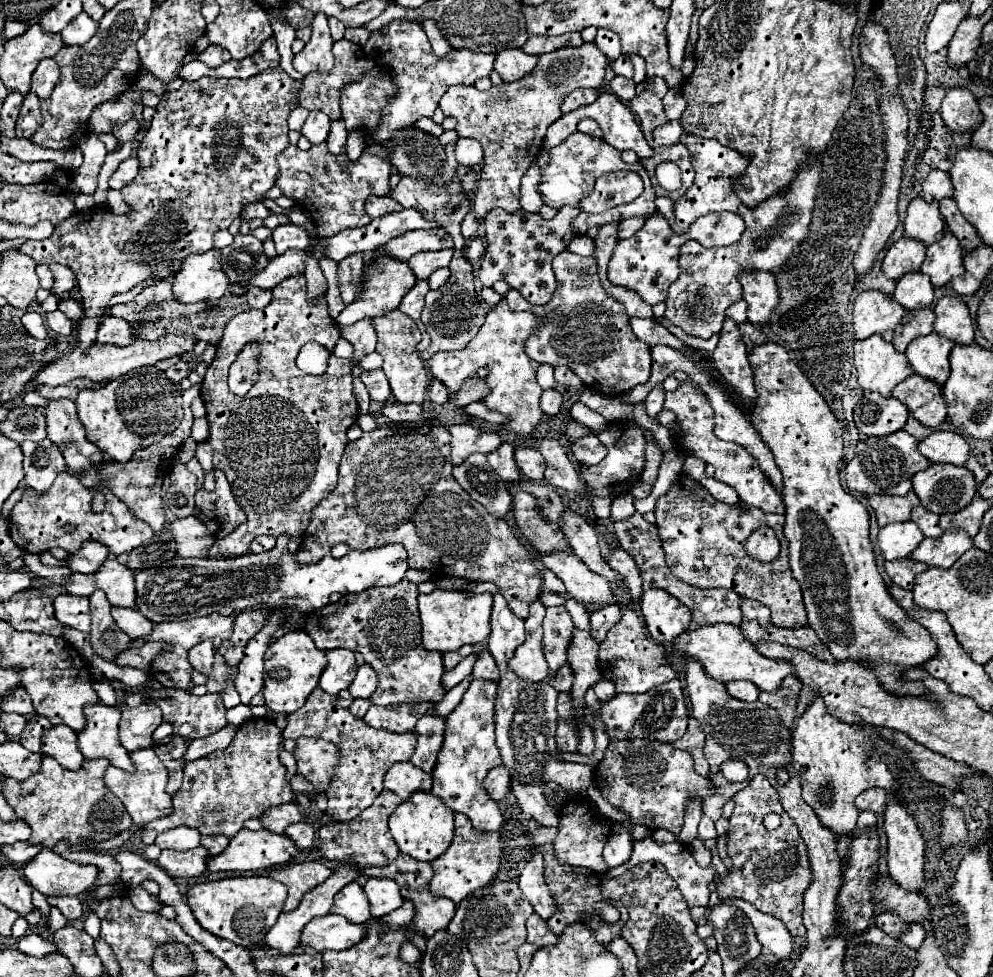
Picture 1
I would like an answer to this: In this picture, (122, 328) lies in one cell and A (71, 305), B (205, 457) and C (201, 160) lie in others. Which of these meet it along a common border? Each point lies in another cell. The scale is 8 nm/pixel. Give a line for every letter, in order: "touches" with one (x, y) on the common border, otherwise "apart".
A: apart
B: apart
C: touches (96, 332)

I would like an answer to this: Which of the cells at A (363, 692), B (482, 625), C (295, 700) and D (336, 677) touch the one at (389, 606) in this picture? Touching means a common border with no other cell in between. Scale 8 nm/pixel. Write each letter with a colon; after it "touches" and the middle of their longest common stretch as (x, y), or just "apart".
A: touches (377, 678)
B: touches (420, 629)
C: touches (312, 639)
D: touches (341, 648)

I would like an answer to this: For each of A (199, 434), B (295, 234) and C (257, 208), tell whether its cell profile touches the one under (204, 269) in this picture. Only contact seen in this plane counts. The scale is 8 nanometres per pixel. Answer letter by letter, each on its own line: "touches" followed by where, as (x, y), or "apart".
A: apart
B: apart
C: apart

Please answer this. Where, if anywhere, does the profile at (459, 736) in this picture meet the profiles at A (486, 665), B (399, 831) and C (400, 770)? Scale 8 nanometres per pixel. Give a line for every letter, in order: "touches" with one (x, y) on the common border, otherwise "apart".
A: touches (486, 679)
B: touches (443, 802)
C: touches (432, 782)

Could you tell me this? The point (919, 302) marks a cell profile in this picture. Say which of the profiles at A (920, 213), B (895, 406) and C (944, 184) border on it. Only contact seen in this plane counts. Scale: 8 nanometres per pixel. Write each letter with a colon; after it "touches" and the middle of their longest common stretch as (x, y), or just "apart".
A: apart
B: apart
C: apart

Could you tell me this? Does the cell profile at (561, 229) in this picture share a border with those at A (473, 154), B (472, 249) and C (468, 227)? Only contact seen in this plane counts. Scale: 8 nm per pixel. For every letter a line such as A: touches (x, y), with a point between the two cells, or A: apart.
A: apart
B: touches (484, 245)
C: touches (481, 227)

